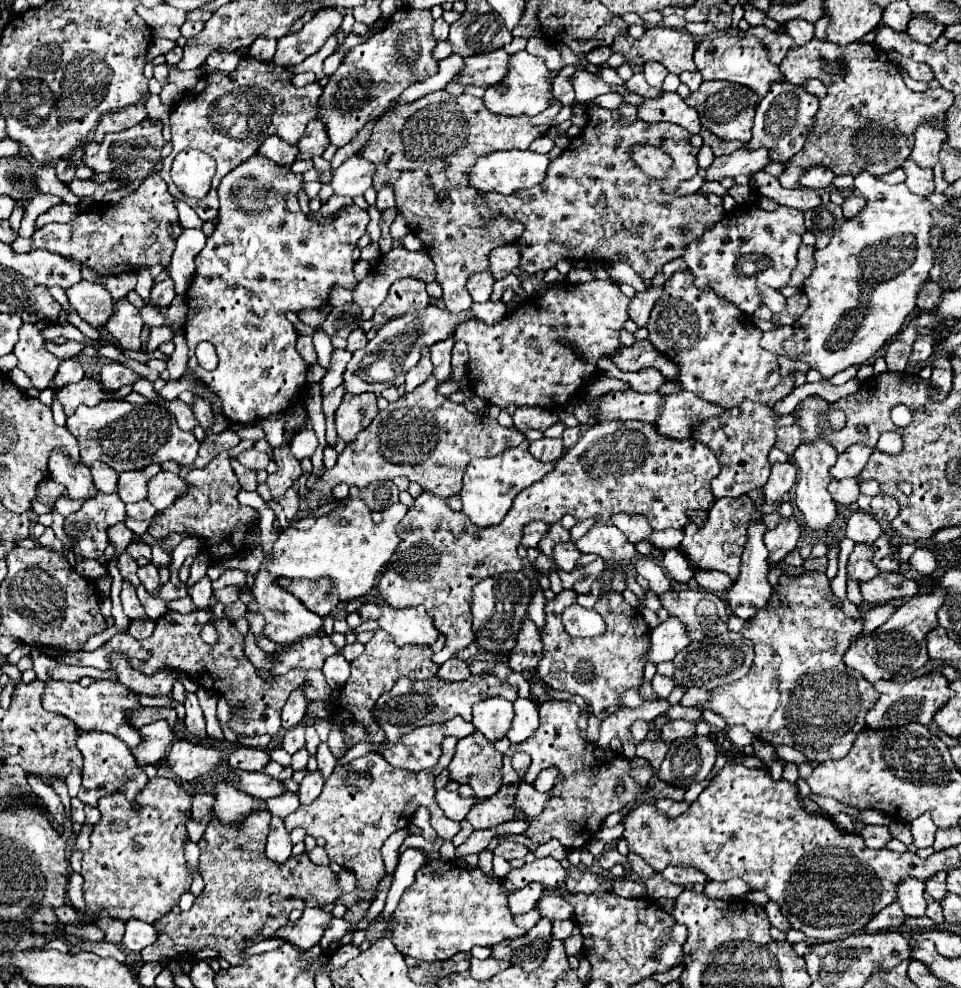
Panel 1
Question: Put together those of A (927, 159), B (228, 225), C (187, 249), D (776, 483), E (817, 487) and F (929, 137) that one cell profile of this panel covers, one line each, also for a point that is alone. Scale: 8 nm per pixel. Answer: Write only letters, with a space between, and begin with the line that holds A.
A F
B
C
D
E

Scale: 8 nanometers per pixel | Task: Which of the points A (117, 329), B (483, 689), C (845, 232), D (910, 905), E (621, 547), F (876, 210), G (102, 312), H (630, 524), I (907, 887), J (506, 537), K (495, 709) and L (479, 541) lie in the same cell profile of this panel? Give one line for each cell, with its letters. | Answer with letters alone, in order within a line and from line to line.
A
B
C F
D I
E
G
H
J L
K

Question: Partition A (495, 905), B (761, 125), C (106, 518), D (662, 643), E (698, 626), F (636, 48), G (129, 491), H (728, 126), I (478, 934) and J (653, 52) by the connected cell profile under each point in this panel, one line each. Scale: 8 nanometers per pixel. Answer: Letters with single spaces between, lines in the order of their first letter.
A I
B
C
D
E
F J
G
H

